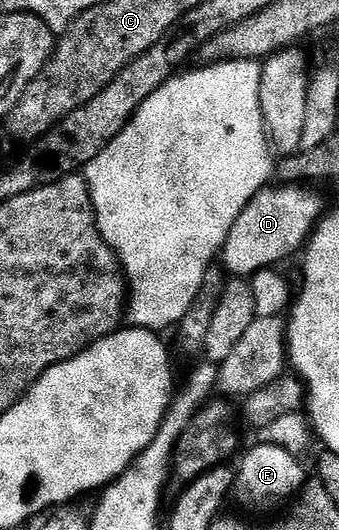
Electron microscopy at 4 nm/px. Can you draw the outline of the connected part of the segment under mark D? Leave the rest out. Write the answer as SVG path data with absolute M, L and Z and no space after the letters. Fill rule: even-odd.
M279 184L276 190L264 188L237 216L229 236L223 241L222 269L231 276L252 276L259 270L274 267L295 254L311 234L315 221L323 214L323 202L303 184Z

